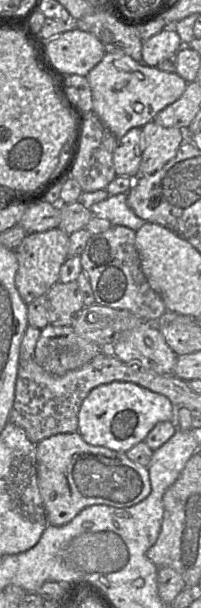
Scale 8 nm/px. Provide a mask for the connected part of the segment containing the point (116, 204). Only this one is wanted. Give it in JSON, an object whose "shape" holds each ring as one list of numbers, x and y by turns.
{"shape":[[127,193,109,195,89,208,94,216,107,219,112,225,121,225,137,231,146,221,139,218,127,205]]}

